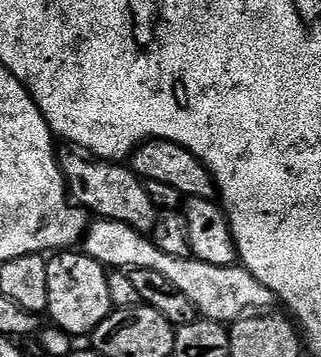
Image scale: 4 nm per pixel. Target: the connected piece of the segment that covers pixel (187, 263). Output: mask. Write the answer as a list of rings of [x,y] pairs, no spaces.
[[[107,218],[91,221],[84,239],[84,252],[92,260],[96,260],[101,266],[114,272],[129,272],[140,268],[152,268],[161,272],[167,280],[172,280],[188,300],[197,308],[203,319],[223,324],[233,324],[239,318],[249,315],[251,312],[266,312],[275,305],[276,299],[270,289],[245,266],[217,266],[216,264],[204,264],[196,257],[177,258],[168,256],[158,247],[153,237],[141,234],[139,230],[133,230],[123,222],[113,222]]]

